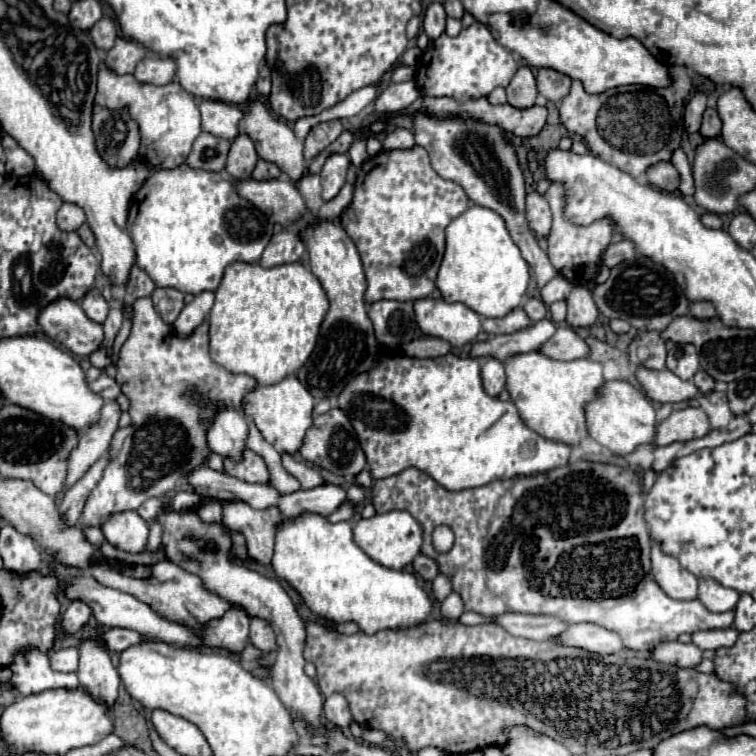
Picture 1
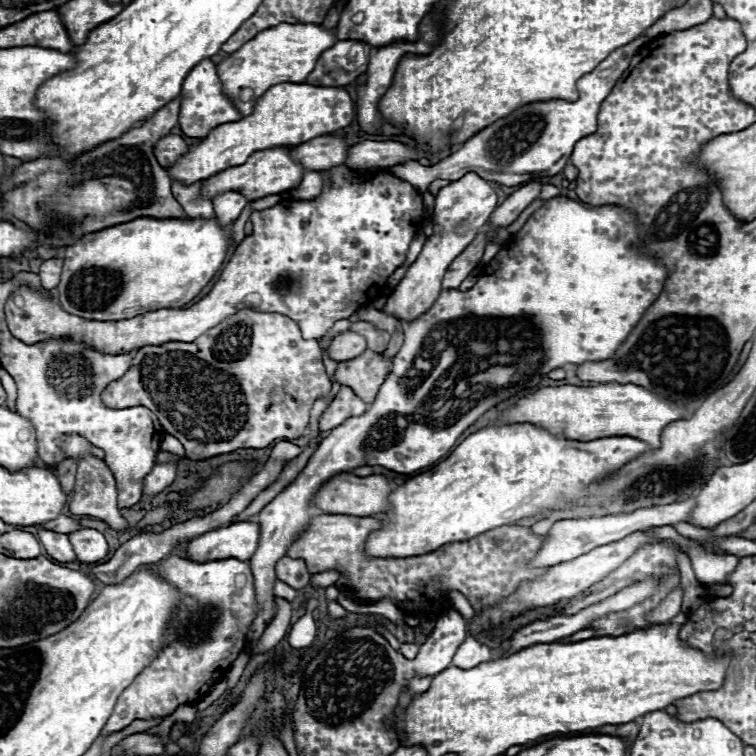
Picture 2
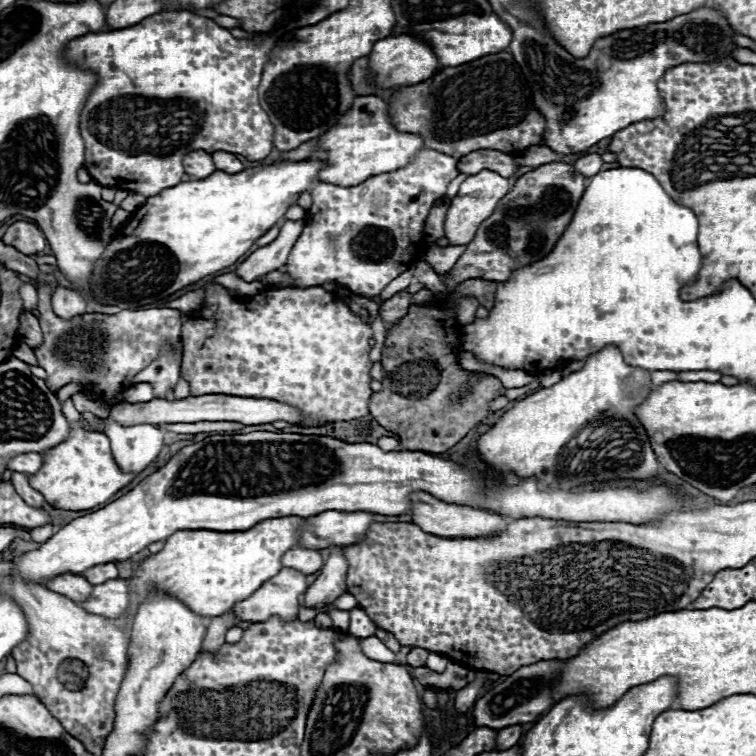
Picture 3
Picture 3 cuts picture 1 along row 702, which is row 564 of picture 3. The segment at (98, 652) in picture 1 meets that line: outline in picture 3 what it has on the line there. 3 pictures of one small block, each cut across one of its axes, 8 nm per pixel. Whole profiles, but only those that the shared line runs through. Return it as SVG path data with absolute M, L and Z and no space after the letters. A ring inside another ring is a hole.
M100 564L98 568L90 568L90 572L86 572L84 578L96 586L118 578L118 570L116 570L116 564Z

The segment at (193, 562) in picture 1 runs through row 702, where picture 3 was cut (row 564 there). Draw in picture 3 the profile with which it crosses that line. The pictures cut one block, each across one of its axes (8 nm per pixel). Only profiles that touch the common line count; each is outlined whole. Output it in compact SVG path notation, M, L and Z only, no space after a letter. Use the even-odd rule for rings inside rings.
M296 546L282 556L282 566L294 568L294 570L300 570L300 572L306 572L306 574L318 572L322 568L322 564L324 564L322 554L318 550L312 550L312 548Z

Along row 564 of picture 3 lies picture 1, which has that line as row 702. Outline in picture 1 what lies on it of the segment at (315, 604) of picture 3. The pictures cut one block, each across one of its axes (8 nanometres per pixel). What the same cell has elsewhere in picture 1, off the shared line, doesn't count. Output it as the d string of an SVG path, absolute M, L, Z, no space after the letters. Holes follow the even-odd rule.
M332 694L324 700L324 716L330 724L334 724L338 728L348 728L352 722L348 702L342 694Z

